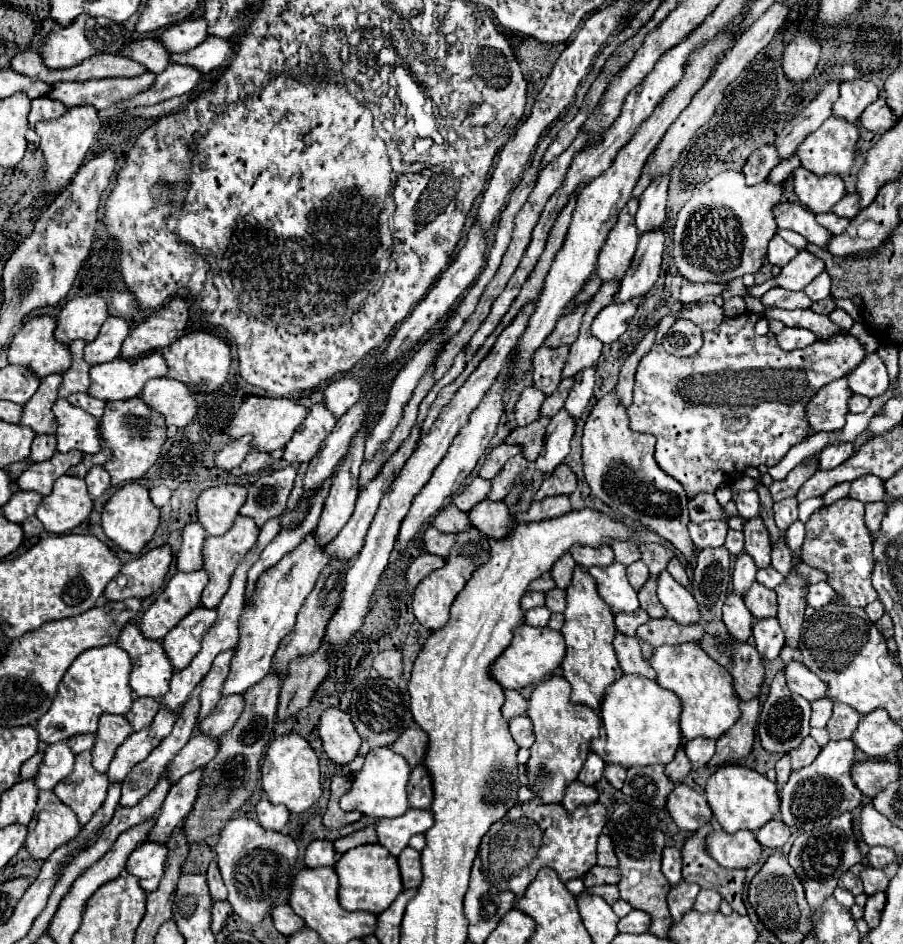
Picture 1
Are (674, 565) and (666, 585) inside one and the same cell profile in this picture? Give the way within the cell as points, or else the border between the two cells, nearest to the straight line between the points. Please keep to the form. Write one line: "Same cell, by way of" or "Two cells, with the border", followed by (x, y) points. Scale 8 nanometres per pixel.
Two cells, with the border (667, 569), (667, 572), (681, 586), (691, 588)

